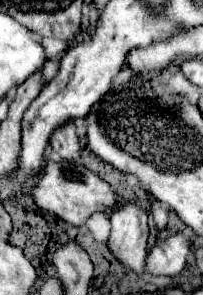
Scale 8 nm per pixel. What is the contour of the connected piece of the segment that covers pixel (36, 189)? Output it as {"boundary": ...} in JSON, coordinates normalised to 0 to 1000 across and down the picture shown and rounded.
{"boundary":[[[330,542],[222,549],[222,563],[182,597],[172,631],[153,637],[153,671],[182,705],[232,712],[360,766],[399,766],[419,739],[438,739],[458,719],[547,719],[576,685],[576,664],[527,617],[507,617],[478,590],[429,576],[419,563]]]}

